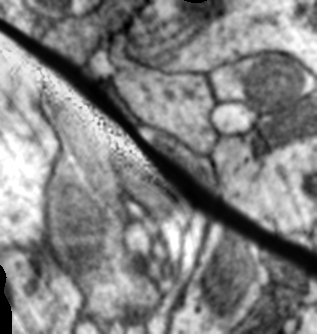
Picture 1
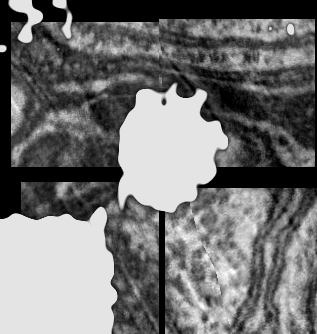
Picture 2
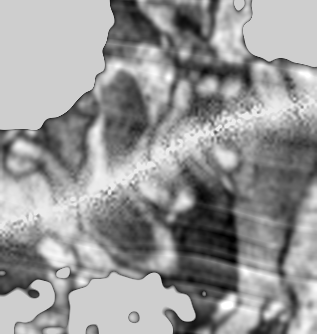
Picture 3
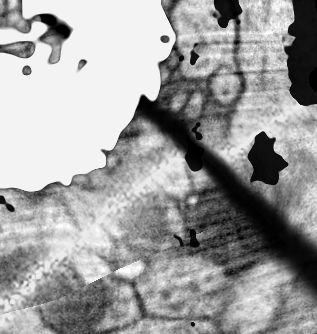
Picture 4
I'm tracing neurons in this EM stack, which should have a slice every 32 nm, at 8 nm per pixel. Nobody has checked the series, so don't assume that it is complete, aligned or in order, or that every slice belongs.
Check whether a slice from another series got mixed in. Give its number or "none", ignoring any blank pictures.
2

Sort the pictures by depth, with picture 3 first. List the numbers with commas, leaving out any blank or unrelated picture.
3, 1, 4

